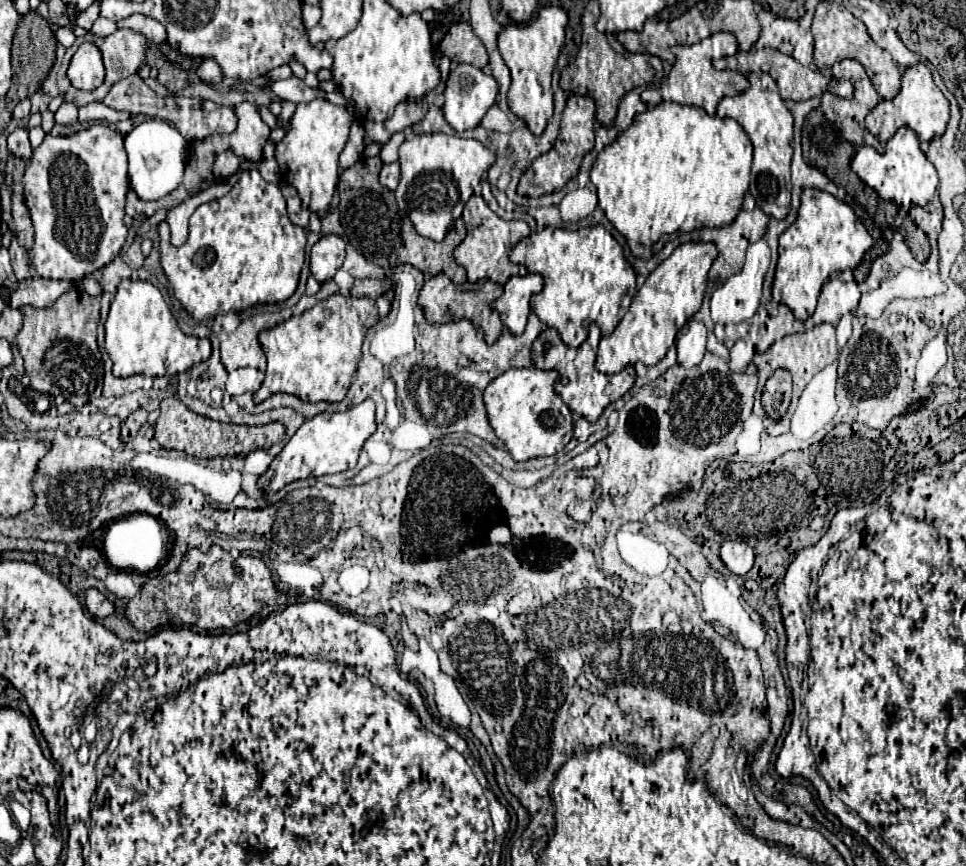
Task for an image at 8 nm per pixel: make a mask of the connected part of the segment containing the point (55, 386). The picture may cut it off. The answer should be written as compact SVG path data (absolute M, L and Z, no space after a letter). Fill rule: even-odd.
M73 287L51 309L23 307L23 329L17 333L17 349L23 355L31 387L53 397L61 395L75 407L83 407L103 391L103 359L97 347L99 301Z

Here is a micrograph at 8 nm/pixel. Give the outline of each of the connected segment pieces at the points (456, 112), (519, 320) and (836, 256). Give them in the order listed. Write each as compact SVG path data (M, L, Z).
M457 65L455 71L451 71L449 79L447 79L447 89L445 89L445 105L443 105L443 113L447 123L457 131L465 131L465 129L473 129L481 123L483 115L487 113L487 109L495 103L497 97L497 81L491 75L485 75L481 69L473 67L473 65Z
M533 273L525 277L513 277L505 283L503 289L503 295L493 303L493 307L501 315L503 325L507 325L513 335L521 335L531 311L529 299L533 293L543 289L543 277Z
M805 189L795 225L779 239L779 261L773 281L773 299L785 303L799 321L813 315L823 281L835 271L855 269L873 239L853 209L827 191Z

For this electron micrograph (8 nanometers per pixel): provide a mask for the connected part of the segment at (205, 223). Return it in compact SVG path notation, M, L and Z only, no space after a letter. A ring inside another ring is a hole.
M257 169L239 173L237 183L227 195L203 203L195 209L189 219L189 237L185 245L171 245L171 229L167 223L159 223L159 237L161 267L173 285L175 297L195 321L203 321L229 311L241 311L257 303L279 303L289 299L299 283L299 271L305 261L307 243L307 231L299 225L293 225L287 217L285 199L279 185L265 181Z

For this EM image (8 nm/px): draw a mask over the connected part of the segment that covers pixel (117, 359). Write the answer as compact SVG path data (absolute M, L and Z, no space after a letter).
M123 279L117 287L117 293L111 301L111 309L105 321L105 349L113 361L113 375L115 377L131 377L137 373L143 375L177 375L181 371L187 371L191 365L207 360L212 352L209 339L185 335L175 317L169 311L169 305L165 303L161 291L151 281L139 281L139 279Z

